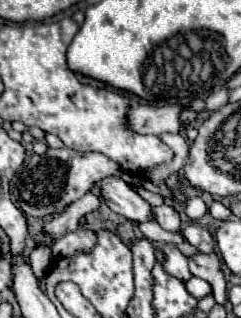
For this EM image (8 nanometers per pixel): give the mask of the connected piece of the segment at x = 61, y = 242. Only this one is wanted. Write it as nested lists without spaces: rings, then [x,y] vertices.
[[[81,226],[75,232],[69,232],[69,234],[61,236],[61,238],[55,238],[51,250],[53,250],[55,258],[59,258],[59,256],[71,256],[75,252],[89,252],[93,248],[95,240],[97,240],[95,232],[89,230],[89,228],[85,228],[85,226]]]

